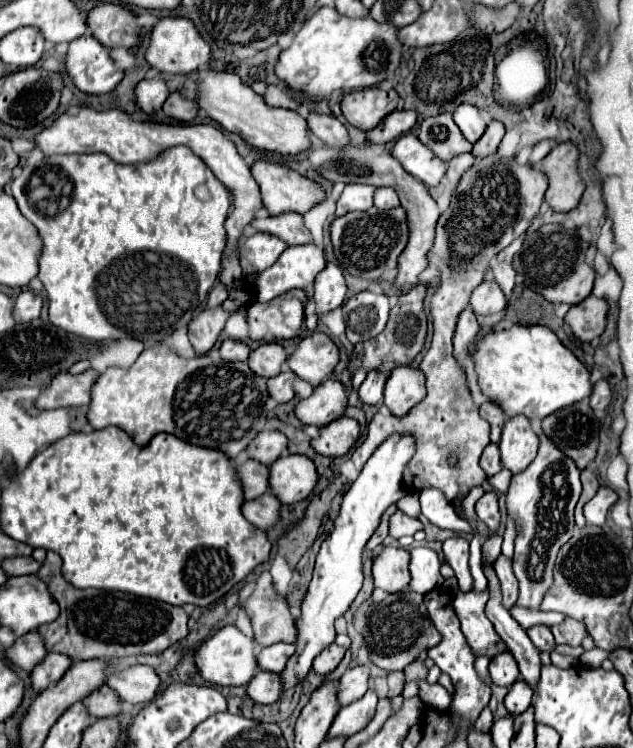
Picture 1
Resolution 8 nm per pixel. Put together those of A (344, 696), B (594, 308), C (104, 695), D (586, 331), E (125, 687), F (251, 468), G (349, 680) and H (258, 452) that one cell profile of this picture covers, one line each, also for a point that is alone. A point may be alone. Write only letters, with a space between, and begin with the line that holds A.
A G
B D
C
E
F
H

